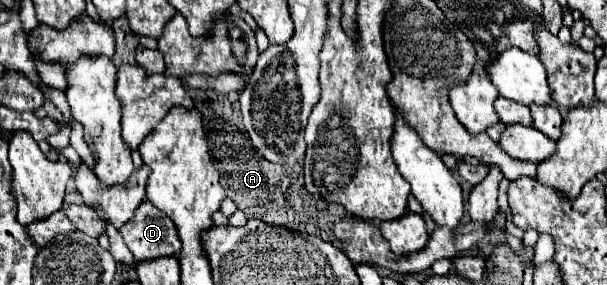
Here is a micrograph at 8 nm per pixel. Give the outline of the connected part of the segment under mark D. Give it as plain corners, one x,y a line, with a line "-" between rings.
145,200
135,218
123,226
121,236
135,254
135,260
153,260
157,256
175,256
175,224

